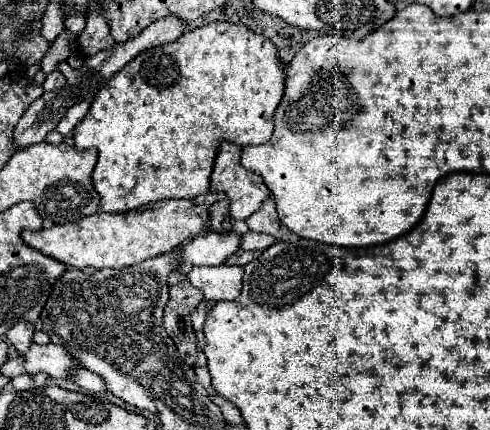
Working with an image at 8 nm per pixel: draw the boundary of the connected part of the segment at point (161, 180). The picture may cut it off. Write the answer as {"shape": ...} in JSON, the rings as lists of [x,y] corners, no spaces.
{"shape":[[[212,22],[212,24],[196,28],[192,32],[182,34],[172,44],[164,44],[154,50],[146,50],[146,52],[138,54],[130,64],[126,64],[116,76],[112,76],[108,80],[108,84],[96,94],[96,98],[90,106],[90,112],[74,128],[74,142],[76,142],[74,146],[76,148],[94,146],[98,150],[98,162],[92,172],[92,182],[94,182],[92,186],[100,194],[100,210],[102,212],[124,212],[124,210],[134,210],[134,208],[140,208],[144,204],[164,200],[164,198],[196,198],[196,196],[208,194],[214,156],[216,156],[220,142],[230,140],[238,146],[268,142],[272,136],[272,130],[274,130],[274,120],[272,120],[274,110],[278,108],[278,104],[282,100],[282,92],[284,92],[284,72],[282,72],[282,64],[276,54],[276,46],[272,46],[272,42],[268,42],[268,38],[254,34],[248,28],[238,26],[238,24]]]}

